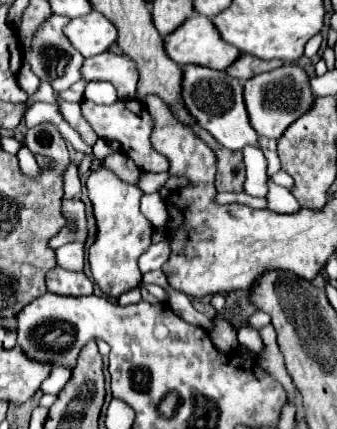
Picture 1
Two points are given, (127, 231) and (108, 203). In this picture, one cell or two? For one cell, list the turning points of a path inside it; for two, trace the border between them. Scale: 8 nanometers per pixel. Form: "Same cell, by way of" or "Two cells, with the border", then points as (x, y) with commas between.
Same cell, by way of (120, 214)

